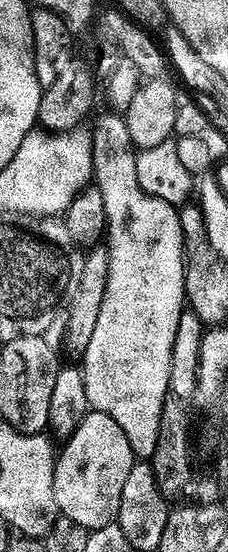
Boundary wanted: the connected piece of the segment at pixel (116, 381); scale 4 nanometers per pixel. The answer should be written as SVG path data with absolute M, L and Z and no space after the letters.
M120 113L111 114L98 116L96 124L90 127L92 136L92 179L98 189L98 193L102 193L102 205L104 206L104 218L106 220L108 276L106 277L106 291L102 297L102 309L98 309L98 321L94 324L94 334L90 337L90 345L86 345L86 349L82 352L82 359L84 359L82 370L89 408L93 411L109 414L110 418L126 433L126 438L130 443L130 449L133 450L135 458L140 461L148 461L151 460L154 453L154 445L158 441L158 425L162 421L164 398L168 392L172 350L174 349L174 333L178 327L180 313L186 305L184 297L184 234L180 229L180 216L177 208L158 197L146 194L138 185L138 171L136 169L137 148L130 137L127 118Z

